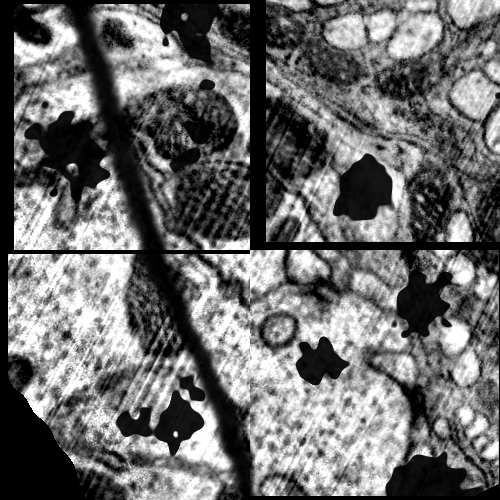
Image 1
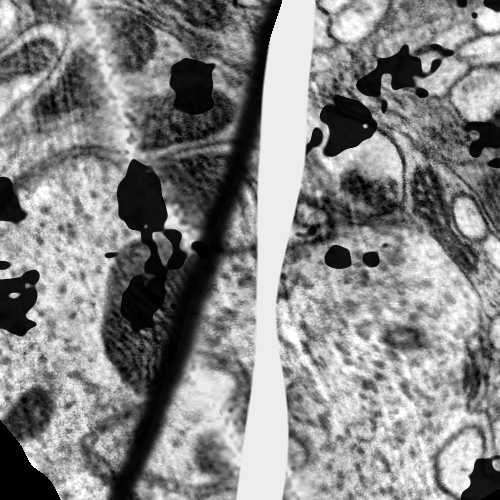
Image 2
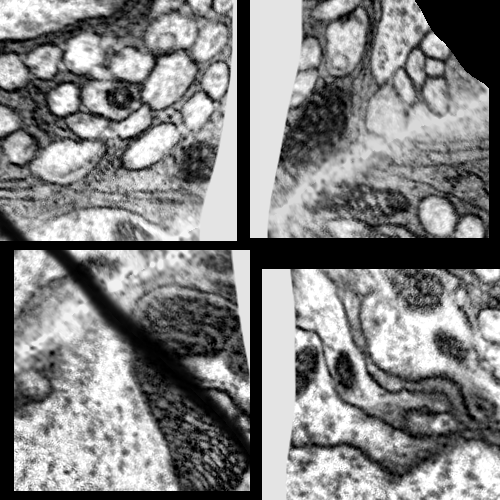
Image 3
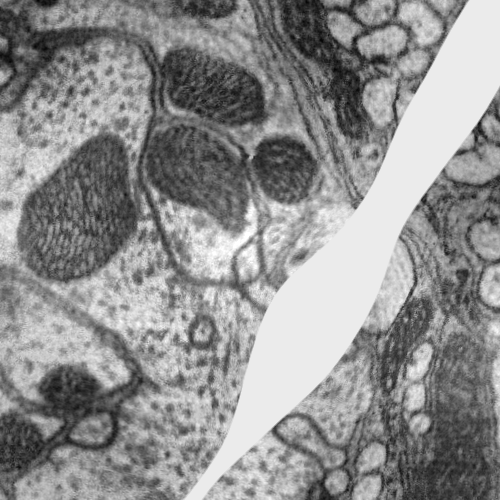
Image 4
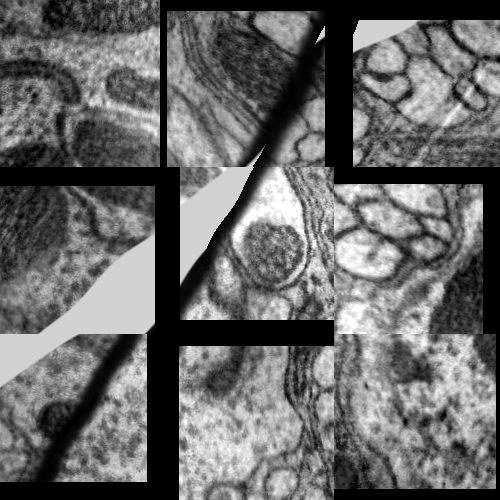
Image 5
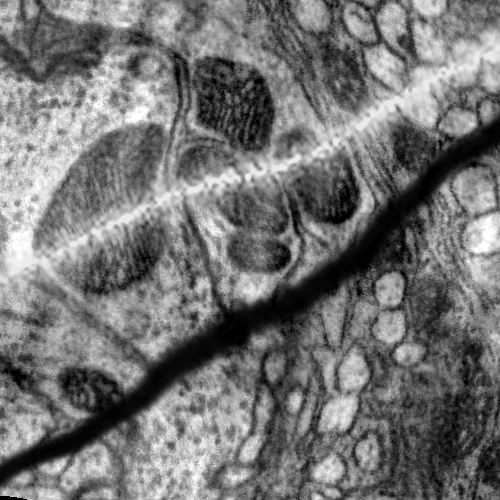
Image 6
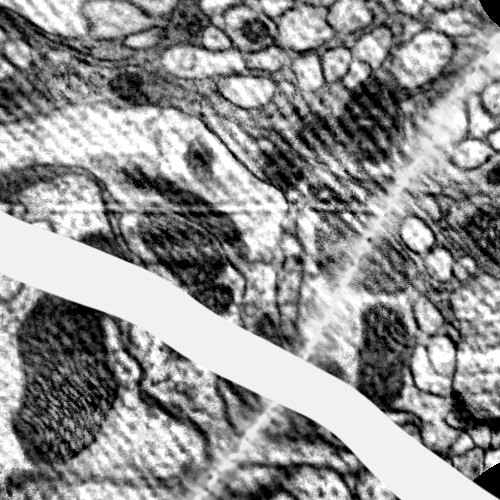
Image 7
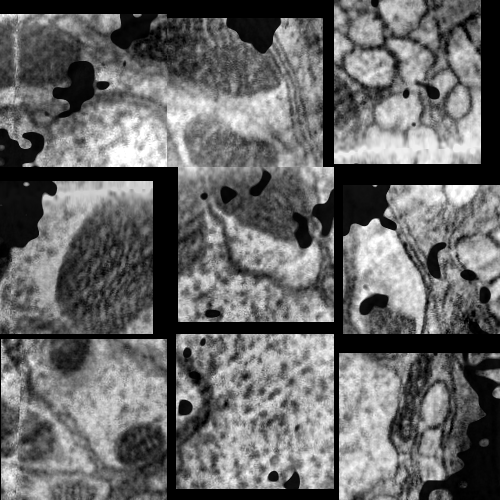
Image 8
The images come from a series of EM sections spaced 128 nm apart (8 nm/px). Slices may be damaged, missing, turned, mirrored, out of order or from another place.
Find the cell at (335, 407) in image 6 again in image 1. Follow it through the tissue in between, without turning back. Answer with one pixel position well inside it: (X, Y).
(465, 369)

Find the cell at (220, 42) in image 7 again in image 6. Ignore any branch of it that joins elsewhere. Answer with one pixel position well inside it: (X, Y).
(358, 20)

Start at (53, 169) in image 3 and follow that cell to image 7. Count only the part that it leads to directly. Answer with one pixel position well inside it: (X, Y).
(184, 61)

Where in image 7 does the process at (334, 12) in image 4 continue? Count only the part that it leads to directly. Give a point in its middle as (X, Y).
(269, 59)

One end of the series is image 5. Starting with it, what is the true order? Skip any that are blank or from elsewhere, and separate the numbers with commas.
5, 8, 2, 4, 1, 6, 3, 7

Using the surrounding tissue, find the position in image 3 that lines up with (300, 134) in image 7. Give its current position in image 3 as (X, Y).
(198, 166)

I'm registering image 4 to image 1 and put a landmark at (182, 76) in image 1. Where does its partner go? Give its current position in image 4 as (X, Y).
(238, 45)

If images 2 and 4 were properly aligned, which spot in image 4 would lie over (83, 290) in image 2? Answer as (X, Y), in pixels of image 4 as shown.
(40, 150)

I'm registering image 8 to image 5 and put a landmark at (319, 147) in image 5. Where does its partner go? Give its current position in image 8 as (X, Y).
(459, 194)

